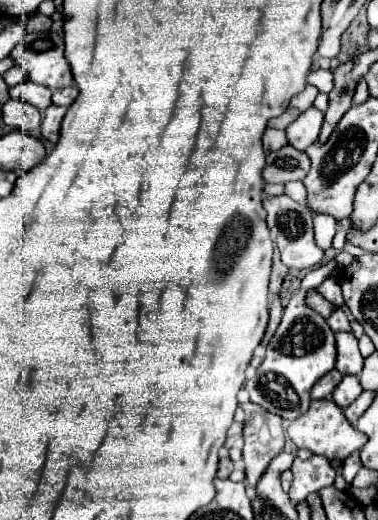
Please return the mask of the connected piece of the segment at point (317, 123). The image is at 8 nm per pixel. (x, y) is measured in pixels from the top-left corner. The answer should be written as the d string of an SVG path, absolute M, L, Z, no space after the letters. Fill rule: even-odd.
M311 106L285 130L289 144L297 150L305 150L313 142L317 142L321 124L323 124L323 112L319 112L315 106Z

